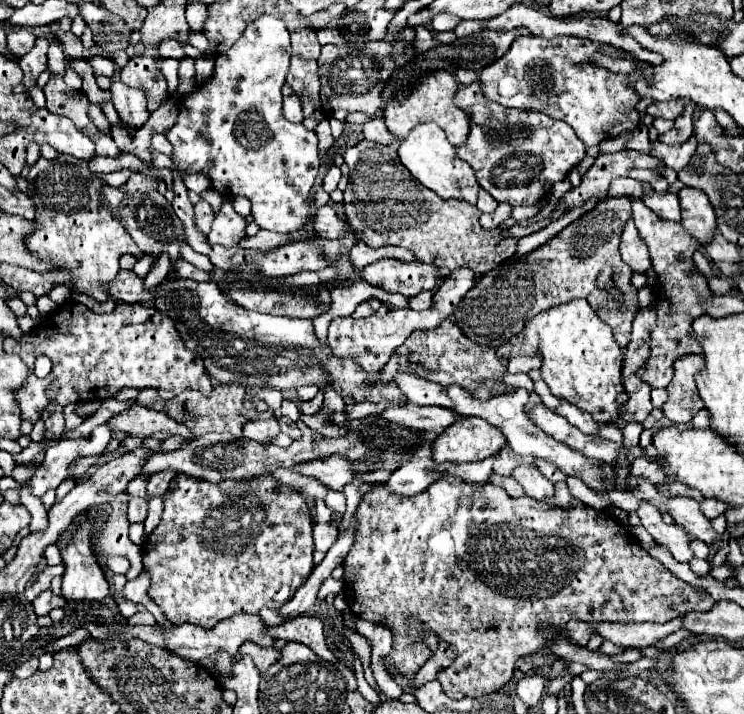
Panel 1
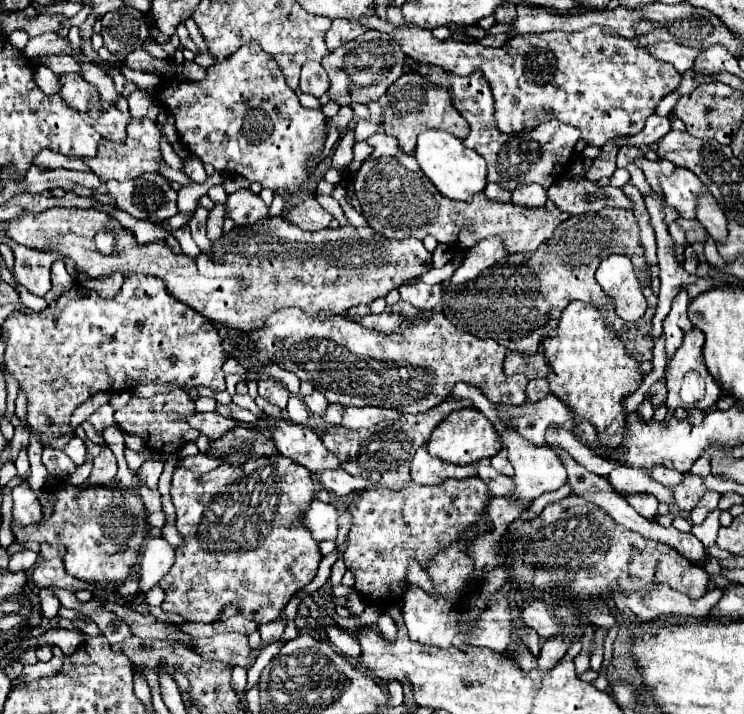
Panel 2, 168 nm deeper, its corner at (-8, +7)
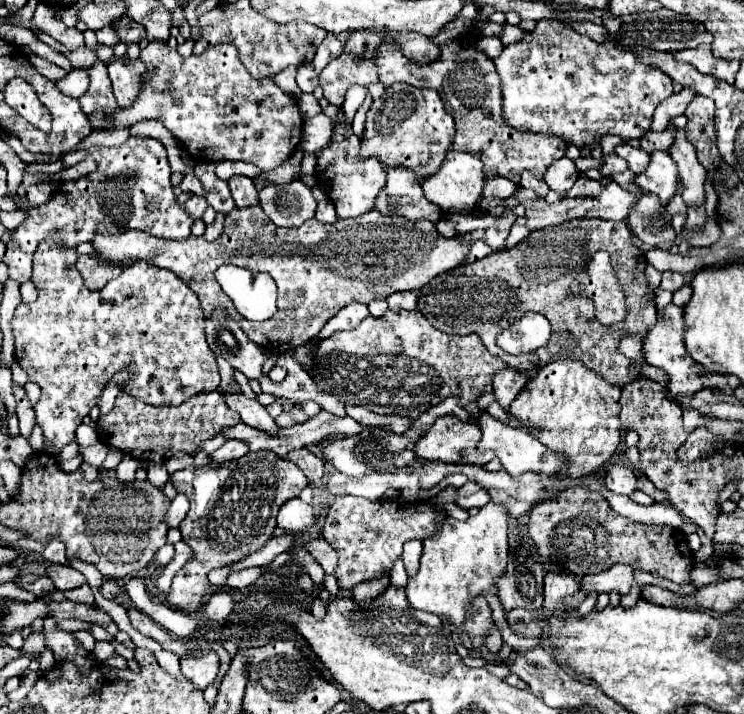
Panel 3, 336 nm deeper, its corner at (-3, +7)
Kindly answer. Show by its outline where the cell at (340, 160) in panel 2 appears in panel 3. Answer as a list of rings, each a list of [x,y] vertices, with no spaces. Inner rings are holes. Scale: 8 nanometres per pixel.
[[[351,86],[351,88],[347,90],[345,102],[343,102],[343,106],[341,106],[341,110],[345,112],[347,124],[353,122],[353,116],[355,116],[355,112],[357,112],[357,108],[359,108],[359,106],[363,104],[363,100],[365,100],[365,94],[367,94],[367,90],[365,90],[363,86]]]

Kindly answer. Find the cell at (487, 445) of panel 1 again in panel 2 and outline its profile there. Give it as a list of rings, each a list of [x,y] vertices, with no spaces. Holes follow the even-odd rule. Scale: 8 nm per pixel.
[[[462,408],[452,412],[446,420],[442,420],[428,442],[428,452],[444,462],[452,462],[452,464],[474,464],[482,458],[492,458],[500,452],[500,440],[498,440],[498,432],[492,426],[492,422],[488,422],[488,418],[484,418],[484,414],[480,414],[480,410],[476,408]]]

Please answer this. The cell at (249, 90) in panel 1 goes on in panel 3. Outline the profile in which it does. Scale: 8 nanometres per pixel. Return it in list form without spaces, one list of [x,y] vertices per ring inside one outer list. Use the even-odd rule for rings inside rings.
[[[149,42],[147,48],[141,50],[139,56],[145,66],[145,82],[143,90],[137,98],[137,102],[131,108],[125,110],[97,110],[89,116],[93,130],[115,130],[115,128],[129,128],[135,122],[153,118],[161,120],[163,126],[181,142],[185,152],[191,158],[209,158],[213,162],[219,160],[249,160],[261,170],[273,170],[281,166],[291,152],[297,148],[303,132],[303,118],[297,108],[297,100],[289,94],[285,94],[271,78],[251,78],[251,74],[243,68],[239,60],[239,52],[235,46],[229,44],[217,44],[207,48],[203,54],[189,58],[183,58],[177,50],[169,48],[167,42]],[[105,118],[111,118],[113,122],[107,124]]]

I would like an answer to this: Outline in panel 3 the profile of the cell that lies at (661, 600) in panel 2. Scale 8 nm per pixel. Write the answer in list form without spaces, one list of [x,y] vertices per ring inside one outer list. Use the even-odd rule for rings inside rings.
[[[609,566],[599,574],[587,574],[581,578],[583,592],[615,592],[627,594],[633,584],[633,570],[631,566]]]

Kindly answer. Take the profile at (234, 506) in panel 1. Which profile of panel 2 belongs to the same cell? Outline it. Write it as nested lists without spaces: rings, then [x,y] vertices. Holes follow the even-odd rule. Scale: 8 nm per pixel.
[[[280,454],[276,456],[266,456],[266,458],[258,458],[258,460],[250,460],[246,462],[244,466],[230,466],[230,464],[220,464],[216,470],[210,470],[210,472],[204,472],[204,474],[196,474],[188,468],[176,468],[174,470],[174,476],[172,476],[172,502],[174,502],[174,508],[176,508],[176,528],[184,540],[182,546],[176,548],[176,560],[170,568],[170,572],[158,582],[162,586],[162,590],[166,592],[166,598],[162,602],[162,610],[166,614],[178,614],[182,616],[186,622],[216,622],[218,616],[222,614],[222,610],[230,604],[234,604],[242,616],[258,622],[258,624],[264,624],[264,622],[272,622],[276,620],[284,606],[290,602],[290,598],[300,592],[306,584],[310,584],[318,572],[318,564],[322,560],[322,554],[320,554],[320,548],[318,548],[318,542],[312,540],[312,534],[310,530],[304,526],[304,522],[300,522],[300,518],[304,518],[304,510],[308,510],[308,506],[312,504],[314,500],[314,482],[310,478],[310,472],[308,468],[292,462],[290,458],[284,458]]]

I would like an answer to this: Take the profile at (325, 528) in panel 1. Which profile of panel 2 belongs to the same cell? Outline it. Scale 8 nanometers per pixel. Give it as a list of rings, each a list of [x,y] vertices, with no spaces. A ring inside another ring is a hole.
[[[314,500],[304,514],[304,524],[316,540],[336,540],[338,536],[338,512],[332,504]]]

